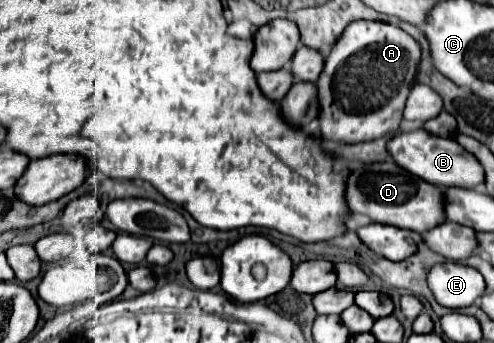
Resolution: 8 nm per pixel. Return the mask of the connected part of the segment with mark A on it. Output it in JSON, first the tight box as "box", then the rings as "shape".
{"box":[318,21,422,143],"shape":[[[352,21],[324,63],[318,85],[320,137],[360,143],[396,133],[408,93],[416,81],[422,49],[406,31],[384,21]]]}

